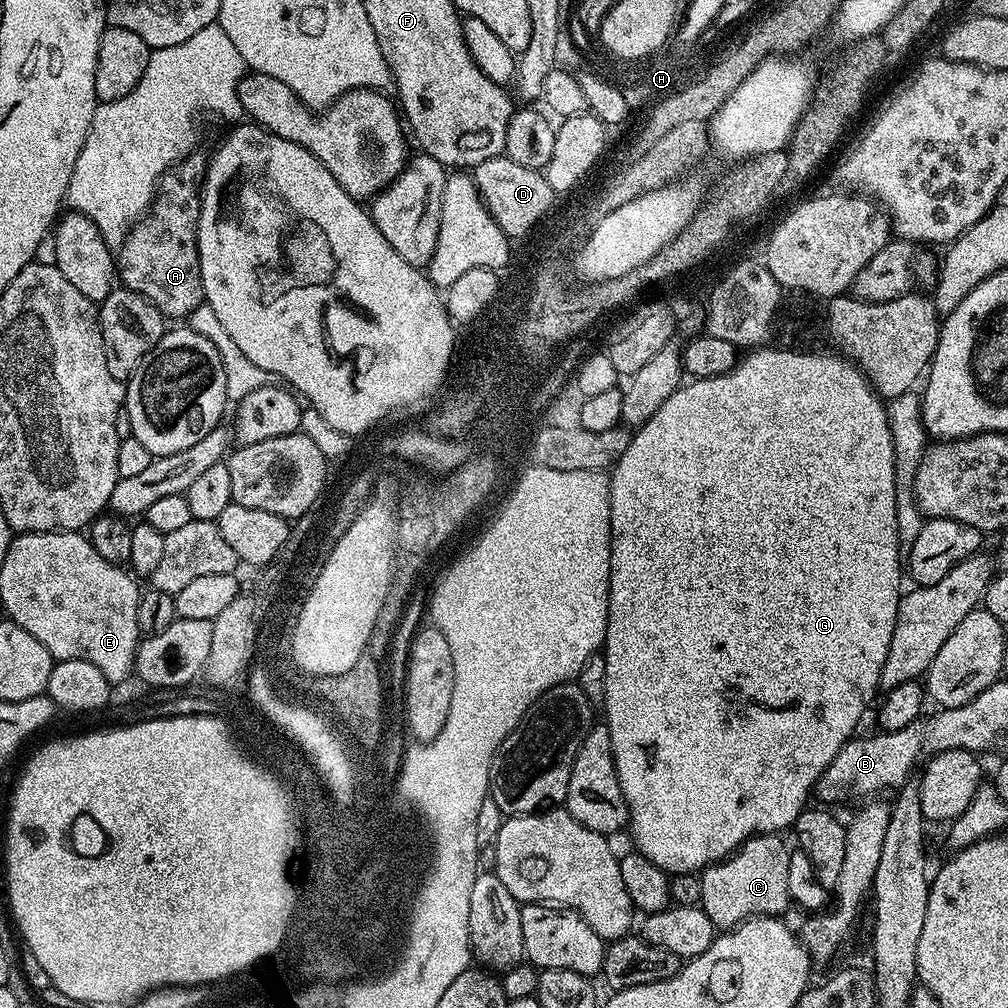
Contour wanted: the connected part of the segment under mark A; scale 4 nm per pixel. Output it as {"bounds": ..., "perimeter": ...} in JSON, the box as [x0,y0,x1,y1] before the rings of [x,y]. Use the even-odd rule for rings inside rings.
{"bounds":[114,150,206,318],"perimeter":[[[196,150],[169,168],[157,187],[154,210],[133,224],[114,256],[119,283],[142,294],[168,318],[187,318],[199,304],[205,303],[196,245],[205,167],[206,156]]]}

